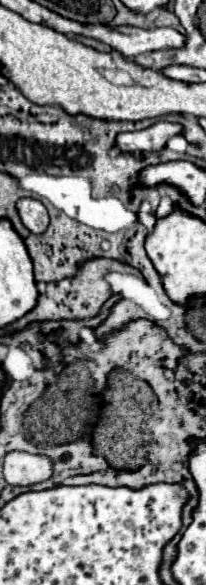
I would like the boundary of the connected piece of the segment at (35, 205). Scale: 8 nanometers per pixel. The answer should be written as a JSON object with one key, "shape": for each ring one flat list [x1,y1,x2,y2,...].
{"shape":[[20,198,20,220,32,234,42,234,48,228,48,212,36,198]]}

